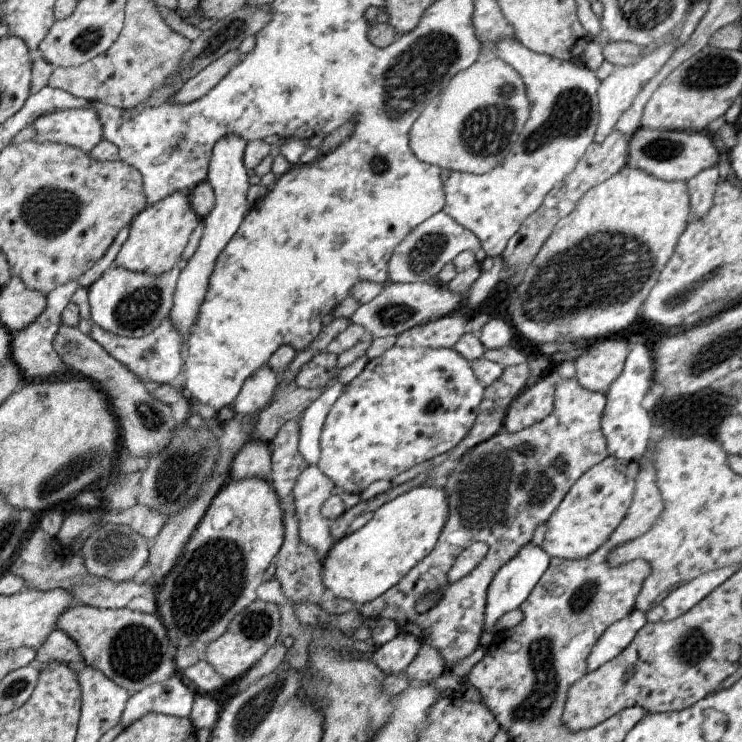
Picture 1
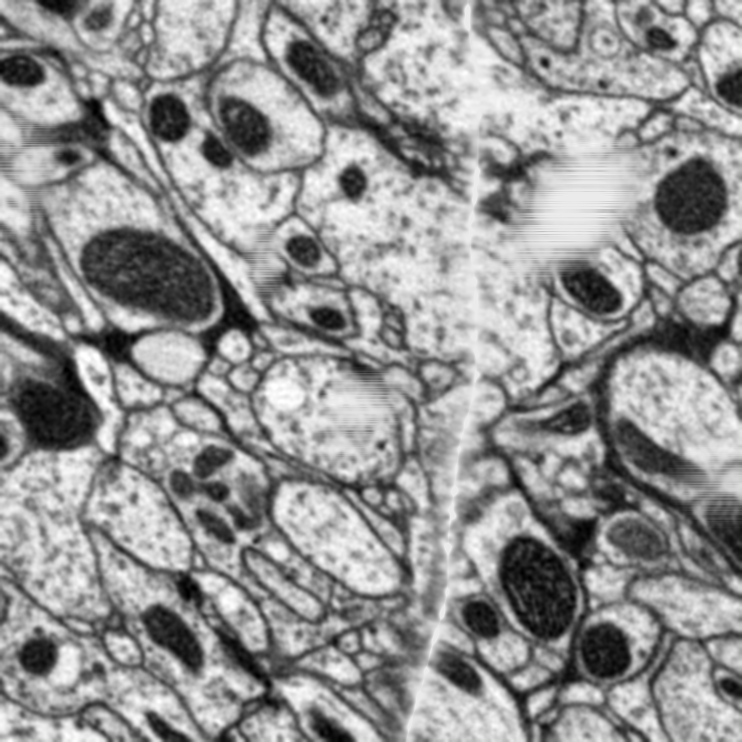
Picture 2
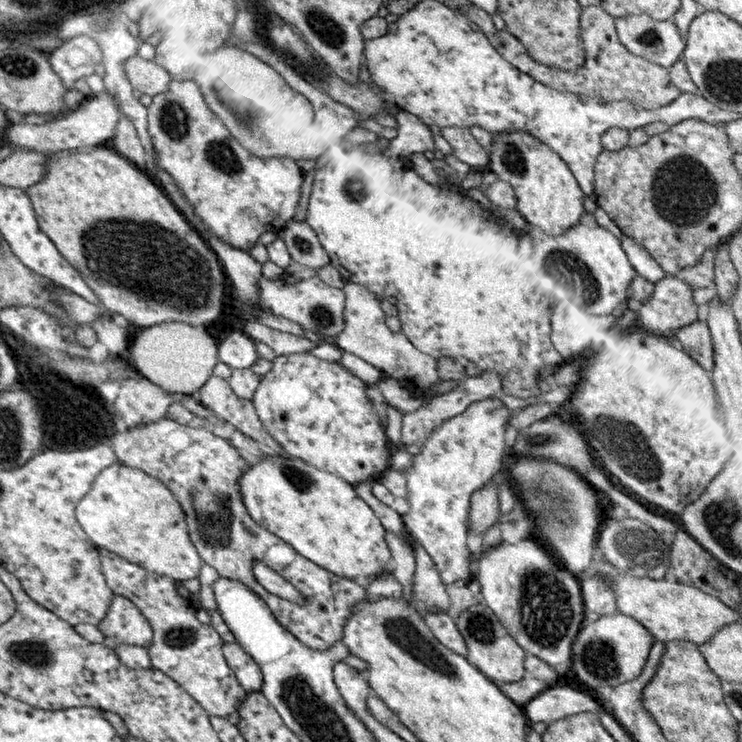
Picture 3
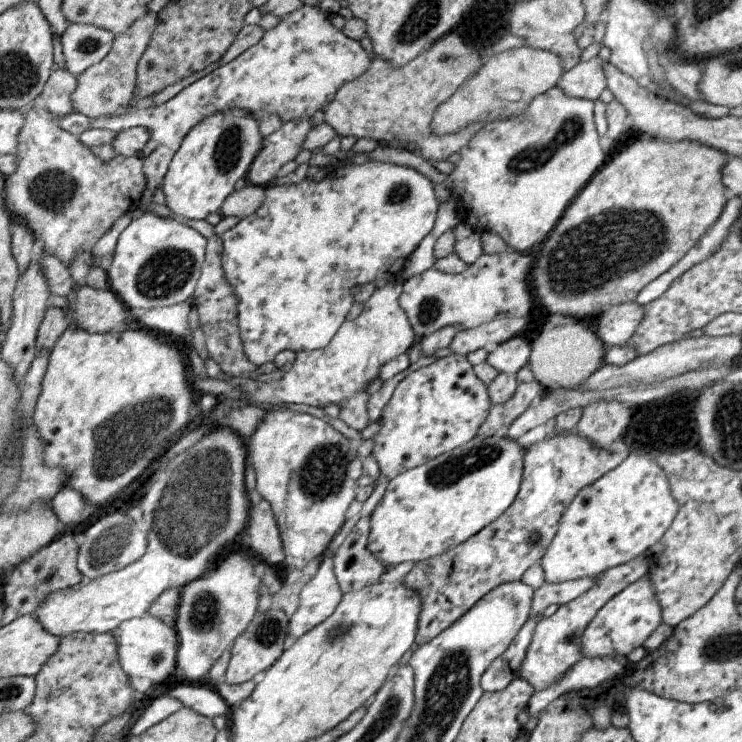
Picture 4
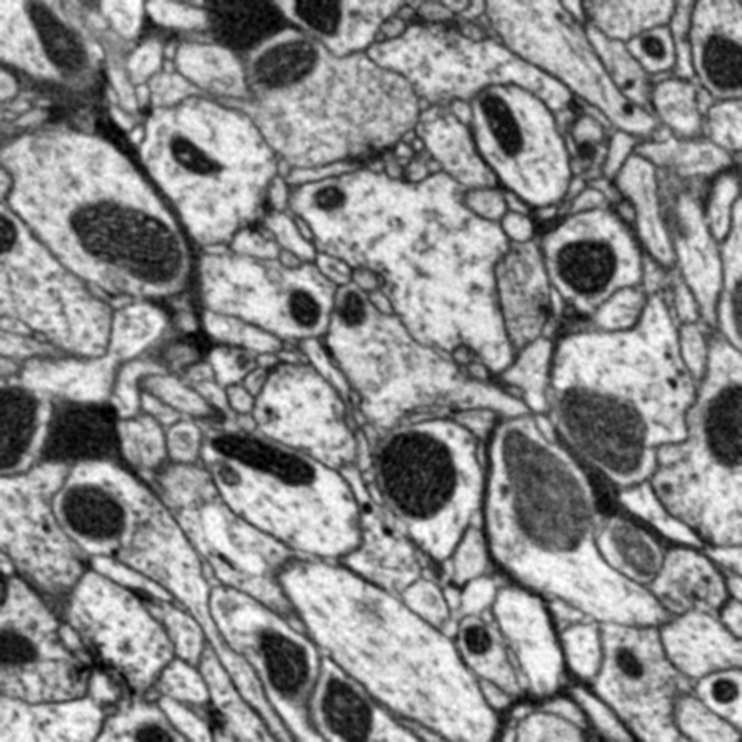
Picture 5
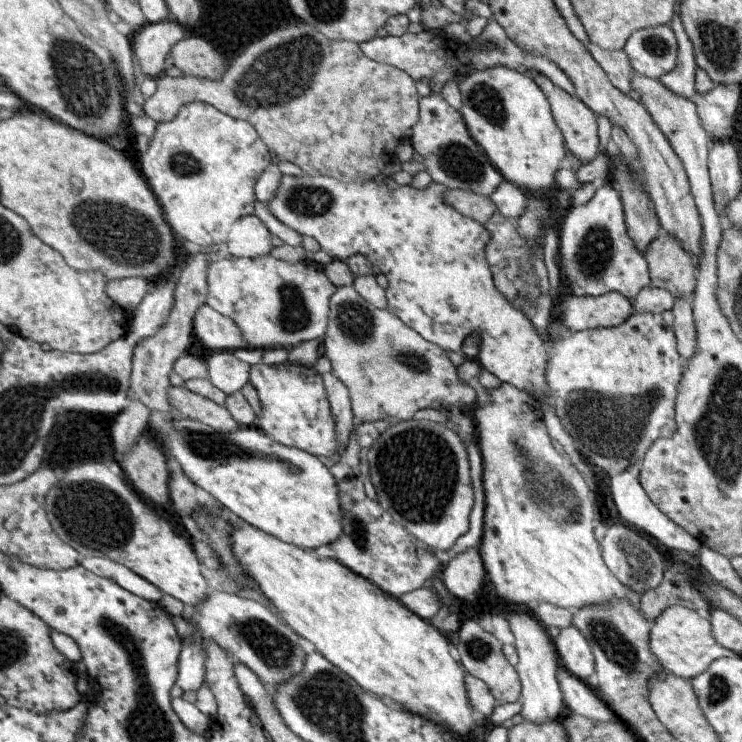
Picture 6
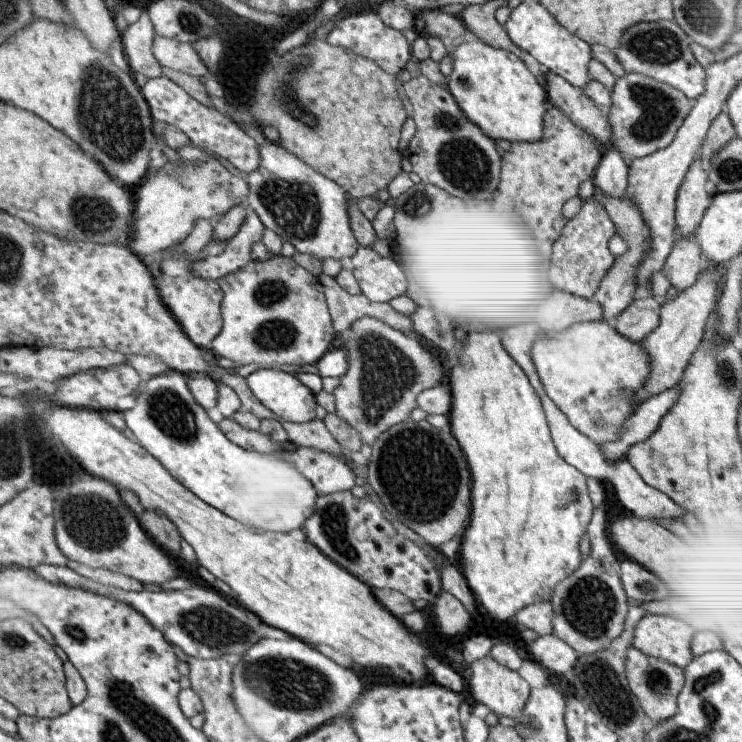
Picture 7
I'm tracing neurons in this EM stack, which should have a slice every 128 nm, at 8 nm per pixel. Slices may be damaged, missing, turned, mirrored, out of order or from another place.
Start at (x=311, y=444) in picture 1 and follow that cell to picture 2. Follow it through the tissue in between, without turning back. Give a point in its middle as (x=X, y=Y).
(x=406, y=408)

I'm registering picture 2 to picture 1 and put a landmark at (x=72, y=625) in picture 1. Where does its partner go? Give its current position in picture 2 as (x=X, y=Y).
(x=669, y=620)

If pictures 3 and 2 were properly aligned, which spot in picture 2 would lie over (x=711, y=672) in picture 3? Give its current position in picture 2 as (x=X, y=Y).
(x=707, y=663)

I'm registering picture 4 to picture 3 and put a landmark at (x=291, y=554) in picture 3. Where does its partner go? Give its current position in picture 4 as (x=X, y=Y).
(x=454, y=550)

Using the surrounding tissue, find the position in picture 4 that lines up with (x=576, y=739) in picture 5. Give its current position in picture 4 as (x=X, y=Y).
(x=165, y=739)

